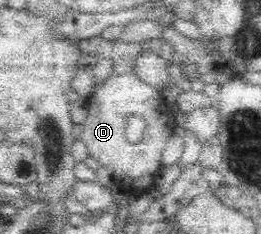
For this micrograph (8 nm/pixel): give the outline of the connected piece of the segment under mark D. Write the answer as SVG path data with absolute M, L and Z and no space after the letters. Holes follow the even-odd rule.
M132 68L123 75L111 73L103 83L93 83L90 94L82 104L87 117L82 123L80 140L86 145L90 157L103 161L103 165L119 165L121 173L117 181L125 191L133 191L129 194L138 196L156 185L156 177L163 167L163 149L174 131L179 129L180 121L172 114L171 102L167 92L140 80ZM133 112L141 114L146 125L142 140L136 144L129 143L124 130L124 121Z

